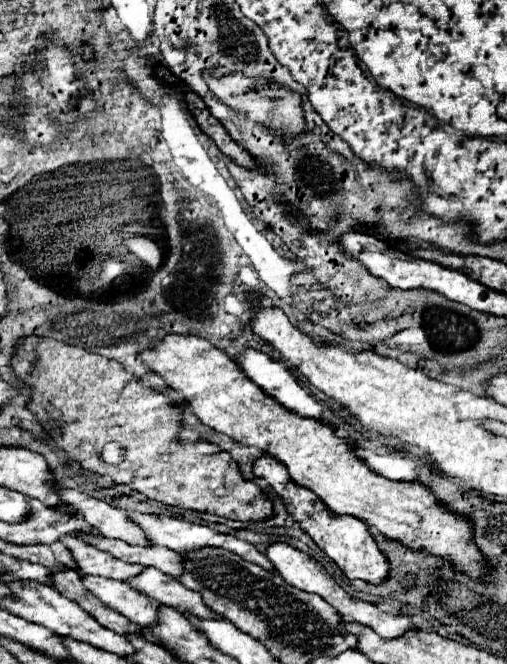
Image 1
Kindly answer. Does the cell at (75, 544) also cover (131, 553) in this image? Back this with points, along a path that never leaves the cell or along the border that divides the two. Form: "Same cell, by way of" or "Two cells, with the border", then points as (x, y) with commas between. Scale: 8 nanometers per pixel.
Two cells, with the border (81, 537), (85, 543), (94, 545), (104, 552), (109, 552), (120, 560), (143, 564), (147, 567)

